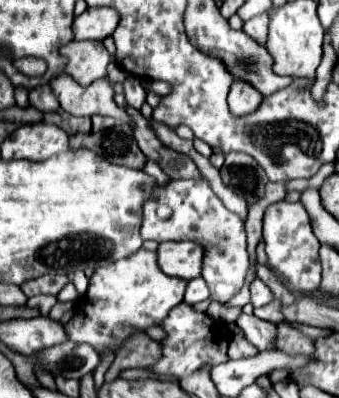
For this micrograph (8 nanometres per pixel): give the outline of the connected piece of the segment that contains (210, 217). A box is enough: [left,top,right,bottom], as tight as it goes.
[143,179,249,303]

